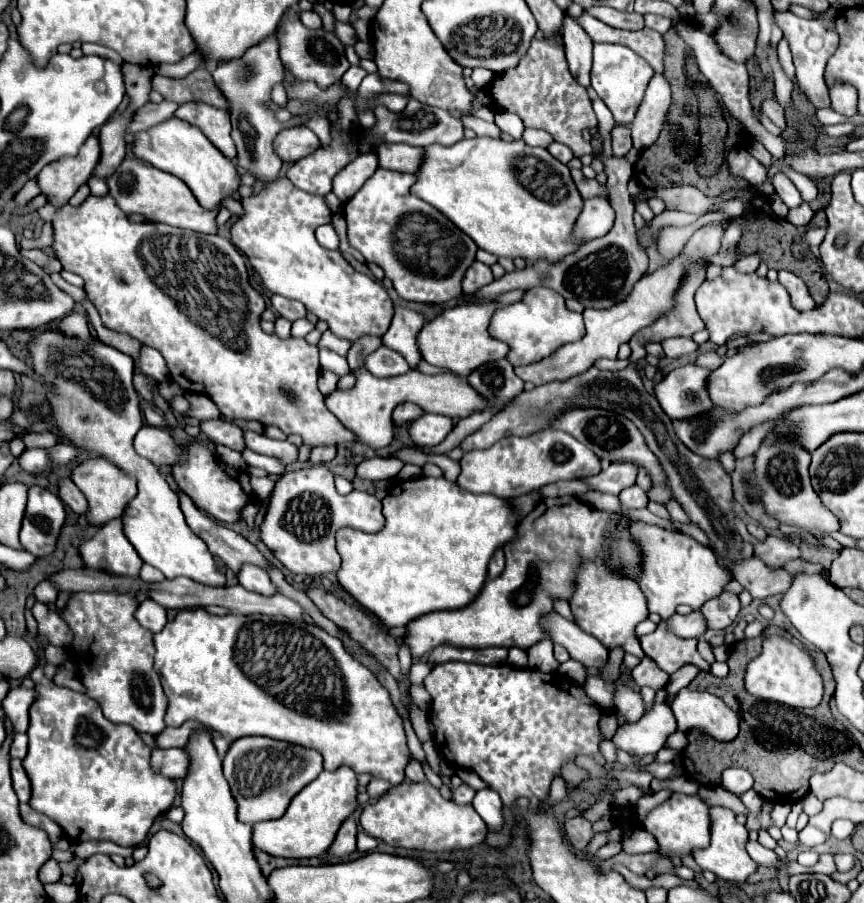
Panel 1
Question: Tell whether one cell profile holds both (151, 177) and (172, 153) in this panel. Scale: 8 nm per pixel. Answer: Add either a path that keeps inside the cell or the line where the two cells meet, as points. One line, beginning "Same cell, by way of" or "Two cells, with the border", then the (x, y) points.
Two cells, with the border (131, 153), (134, 157), (139, 158), (139, 160), (148, 162), (155, 166), (155, 168), (169, 174), (174, 174), (177, 178), (183, 180), (200, 205)

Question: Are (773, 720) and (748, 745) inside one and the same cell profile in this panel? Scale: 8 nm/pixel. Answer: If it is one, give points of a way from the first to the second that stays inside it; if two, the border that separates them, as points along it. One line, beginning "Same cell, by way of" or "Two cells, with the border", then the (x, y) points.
Same cell, by way of (759, 731)

